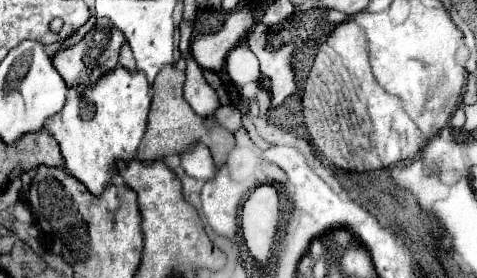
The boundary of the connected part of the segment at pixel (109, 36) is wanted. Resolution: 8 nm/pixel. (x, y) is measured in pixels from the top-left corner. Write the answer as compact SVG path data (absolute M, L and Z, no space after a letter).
M98 17L96 23L92 25L90 33L86 33L82 37L82 41L78 41L72 47L66 47L66 49L58 51L52 61L54 61L56 69L60 71L62 79L66 81L66 85L94 83L102 73L106 73L112 67L116 67L122 43L124 43L124 35L120 35L120 31L116 31L116 27L112 27L112 23L108 23L108 19L100 19Z

